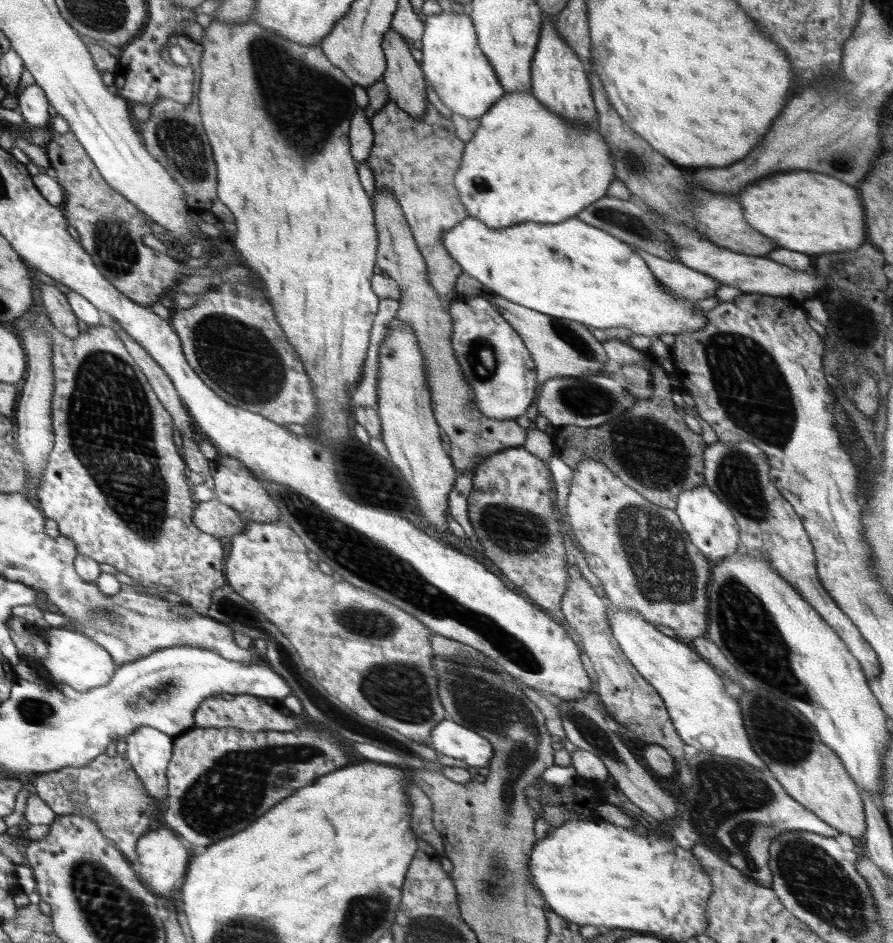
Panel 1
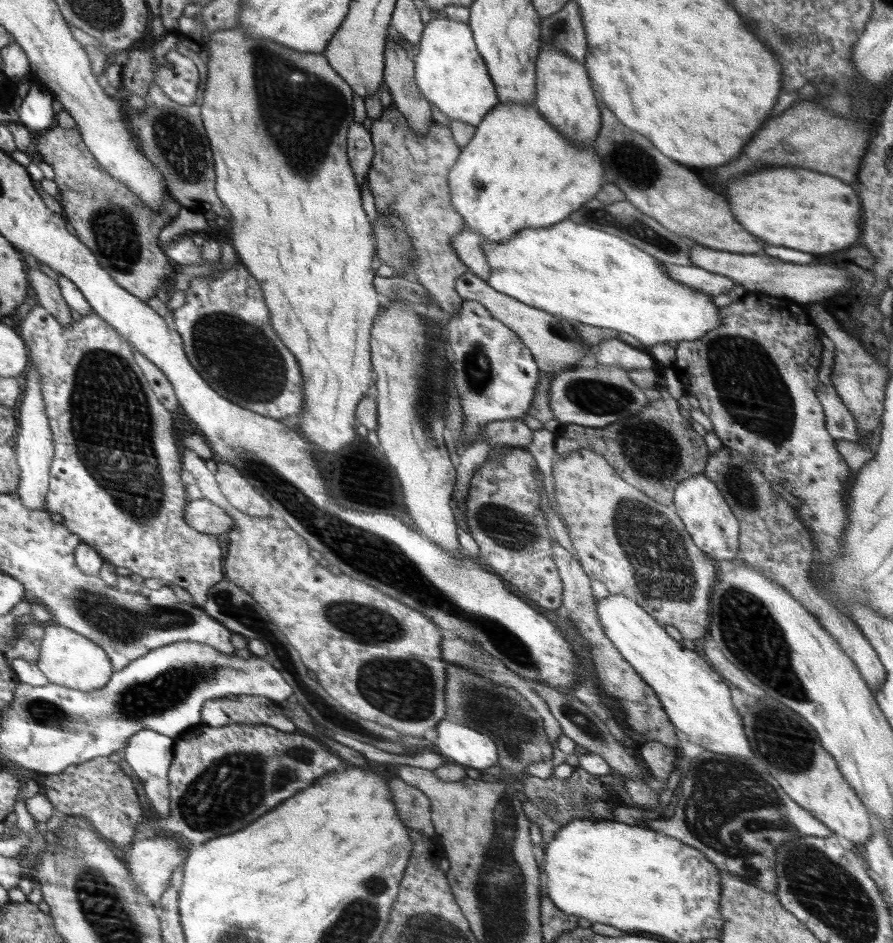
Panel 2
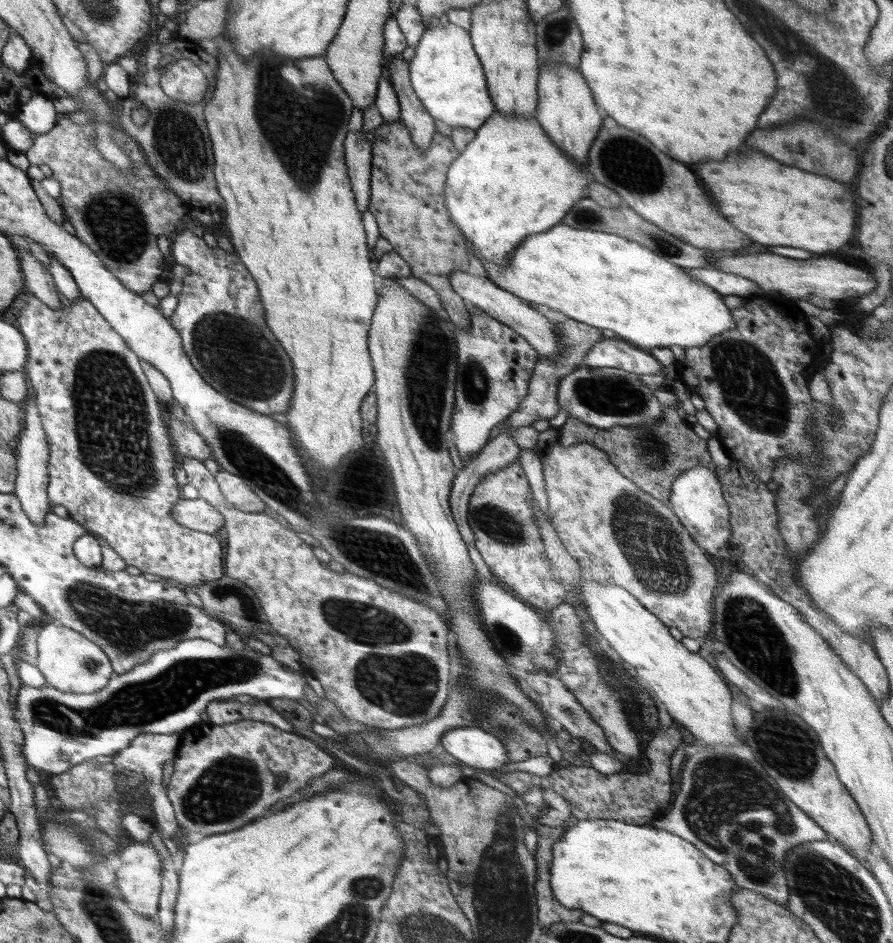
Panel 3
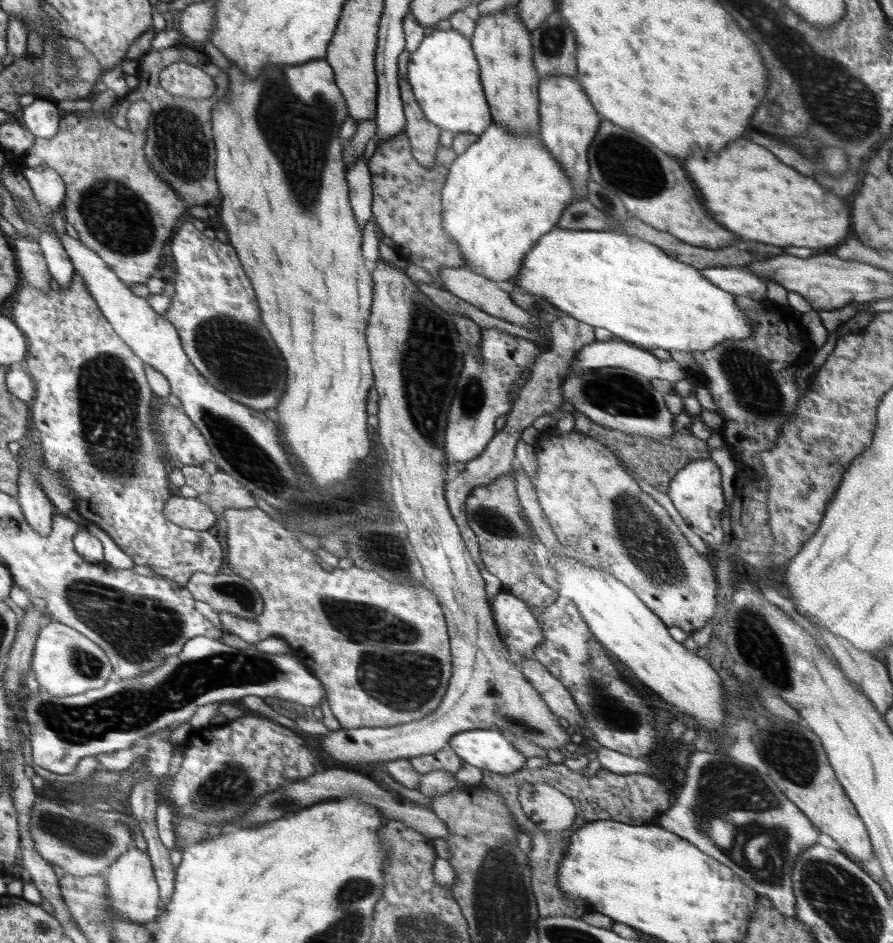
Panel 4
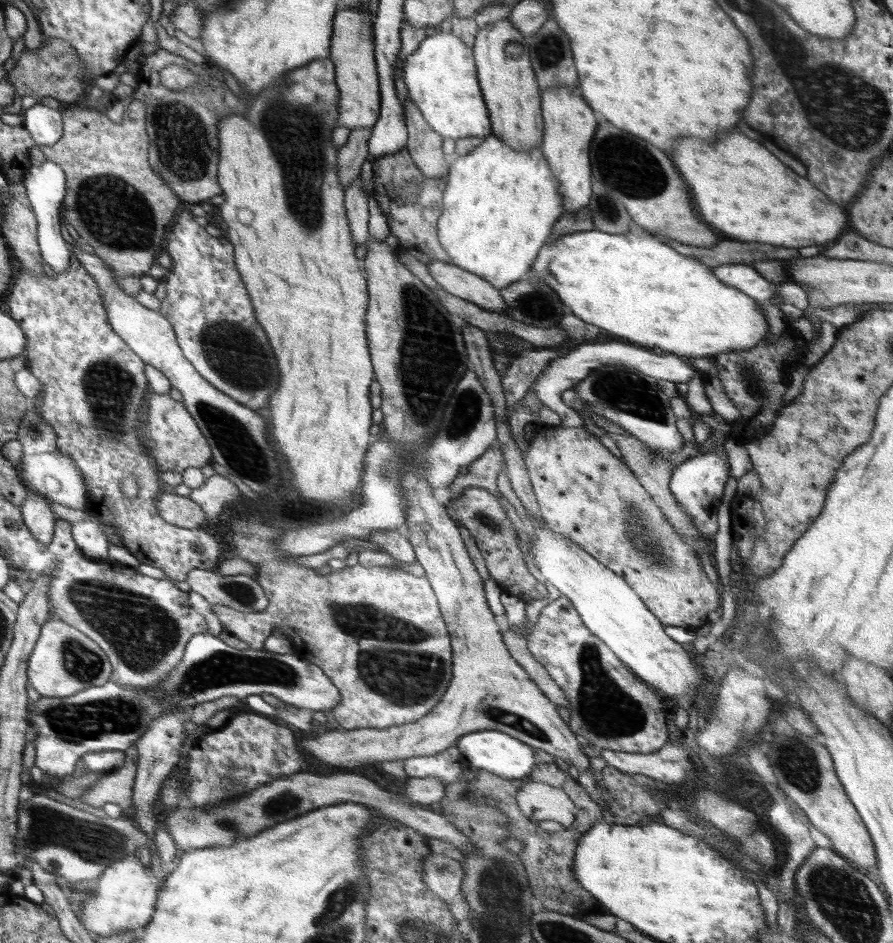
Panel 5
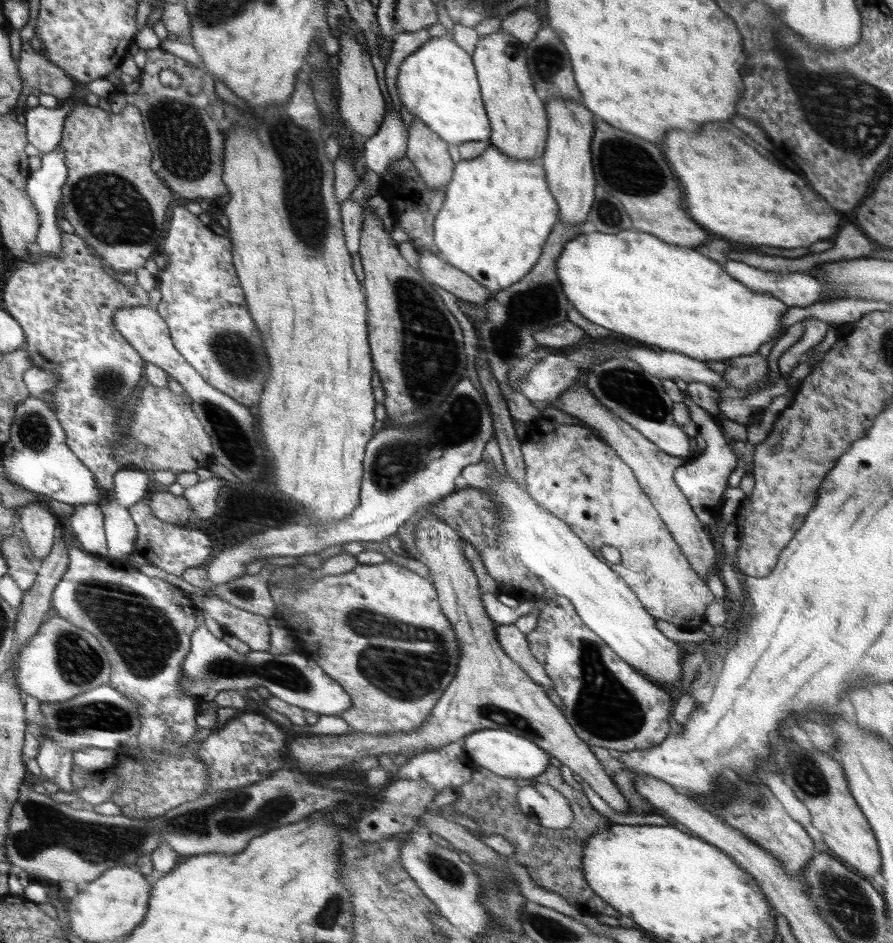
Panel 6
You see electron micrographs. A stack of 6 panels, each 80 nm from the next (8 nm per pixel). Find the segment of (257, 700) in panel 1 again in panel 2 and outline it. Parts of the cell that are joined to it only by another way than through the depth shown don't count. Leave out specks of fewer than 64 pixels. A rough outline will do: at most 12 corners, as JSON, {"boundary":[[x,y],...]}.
{"boundary":[[252,696],[207,701],[200,723],[295,733],[278,701]]}

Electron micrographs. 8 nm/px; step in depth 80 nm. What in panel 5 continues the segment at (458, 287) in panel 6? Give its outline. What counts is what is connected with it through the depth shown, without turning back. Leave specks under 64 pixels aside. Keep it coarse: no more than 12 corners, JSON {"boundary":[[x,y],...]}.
{"boundary":[[431,260],[439,288],[492,312],[507,308],[498,289],[459,266]]}

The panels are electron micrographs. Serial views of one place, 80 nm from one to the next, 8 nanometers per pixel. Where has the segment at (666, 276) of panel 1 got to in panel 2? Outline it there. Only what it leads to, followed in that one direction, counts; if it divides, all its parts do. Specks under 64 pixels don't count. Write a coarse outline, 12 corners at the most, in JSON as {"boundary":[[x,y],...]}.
{"boundary":[[663,263],[670,279],[713,296],[738,285],[692,265]]}

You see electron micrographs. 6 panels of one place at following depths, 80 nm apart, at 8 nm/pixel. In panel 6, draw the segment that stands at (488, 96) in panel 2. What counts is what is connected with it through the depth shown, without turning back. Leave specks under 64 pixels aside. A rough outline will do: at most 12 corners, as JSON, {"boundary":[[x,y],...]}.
{"boundary":[[448,34],[399,66],[399,98],[448,144],[489,140],[471,54]]}

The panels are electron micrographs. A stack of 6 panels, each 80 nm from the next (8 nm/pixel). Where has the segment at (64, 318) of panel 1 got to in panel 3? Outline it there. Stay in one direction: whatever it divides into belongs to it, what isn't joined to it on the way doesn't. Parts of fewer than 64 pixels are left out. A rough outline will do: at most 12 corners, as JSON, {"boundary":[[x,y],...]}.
{"boundary":[[22,255],[28,290],[46,306],[63,306],[48,269]]}

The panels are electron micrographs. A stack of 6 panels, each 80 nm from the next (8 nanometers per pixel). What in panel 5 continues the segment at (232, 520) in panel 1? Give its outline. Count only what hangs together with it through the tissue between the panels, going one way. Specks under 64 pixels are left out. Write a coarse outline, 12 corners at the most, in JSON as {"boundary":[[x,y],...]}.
{"boundary":[[160,496],[166,522],[199,530],[208,517],[193,499]]}

